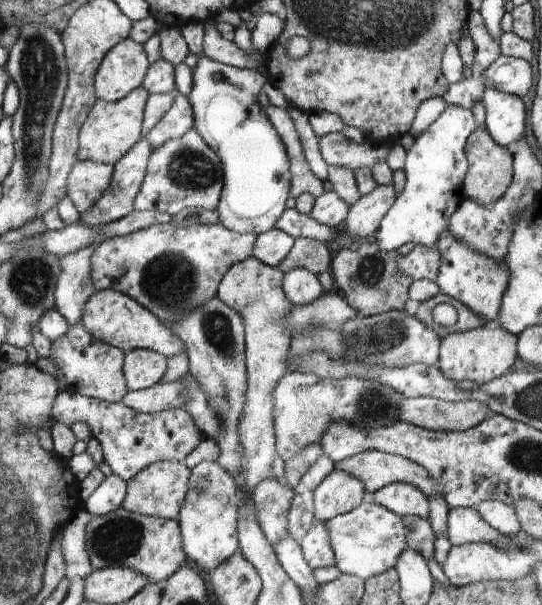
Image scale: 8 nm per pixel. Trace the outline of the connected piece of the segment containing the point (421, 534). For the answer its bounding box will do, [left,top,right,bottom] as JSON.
[400,516,433,561]

